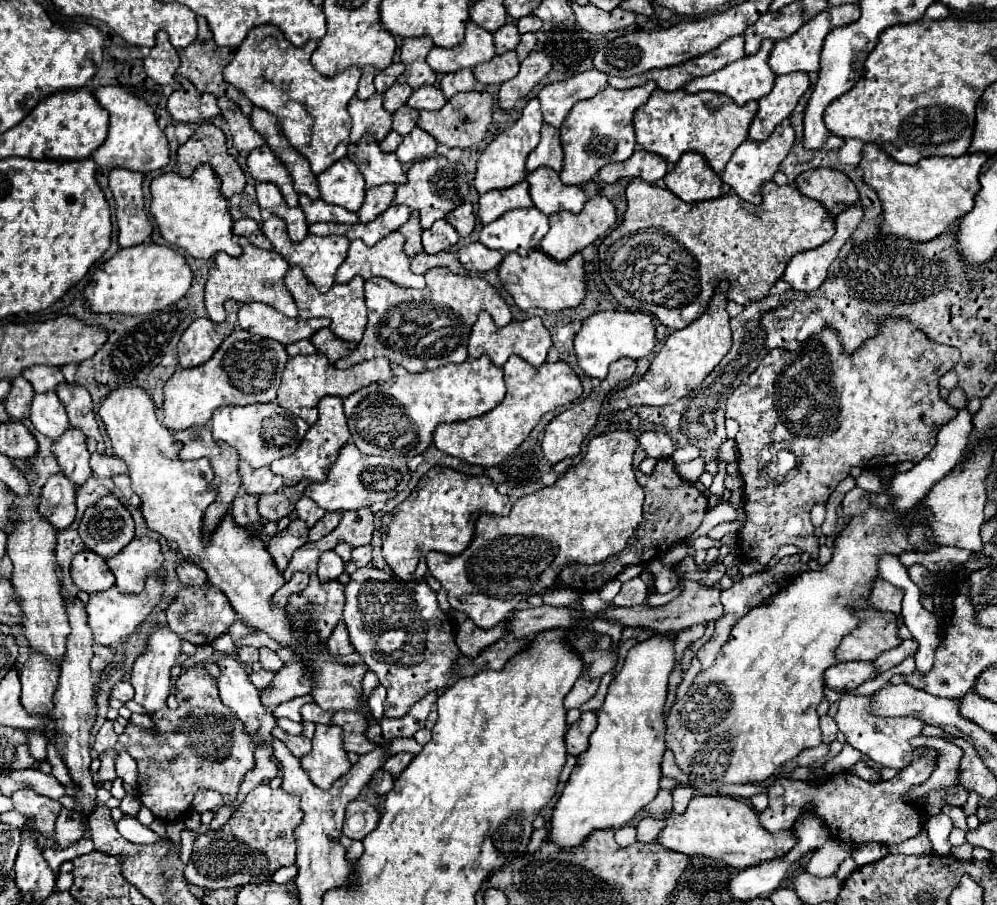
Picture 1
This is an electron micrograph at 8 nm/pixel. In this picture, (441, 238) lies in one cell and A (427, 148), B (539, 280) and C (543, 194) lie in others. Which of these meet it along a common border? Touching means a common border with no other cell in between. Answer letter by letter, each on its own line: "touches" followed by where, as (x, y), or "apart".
A: apart
B: apart
C: apart

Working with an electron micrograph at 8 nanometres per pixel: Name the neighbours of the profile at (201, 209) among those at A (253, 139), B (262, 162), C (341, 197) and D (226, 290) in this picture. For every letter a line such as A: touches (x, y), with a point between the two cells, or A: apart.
A: apart
B: apart
C: apart
D: touches (229, 254)

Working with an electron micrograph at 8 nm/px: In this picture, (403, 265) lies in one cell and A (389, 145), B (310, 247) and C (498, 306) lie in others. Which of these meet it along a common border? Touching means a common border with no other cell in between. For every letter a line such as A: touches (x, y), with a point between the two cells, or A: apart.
A: apart
B: touches (343, 261)
C: touches (398, 283)

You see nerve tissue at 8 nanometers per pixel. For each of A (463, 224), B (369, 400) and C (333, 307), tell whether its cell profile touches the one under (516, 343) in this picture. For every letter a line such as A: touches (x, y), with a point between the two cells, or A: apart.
A: apart
B: touches (489, 359)
C: apart

